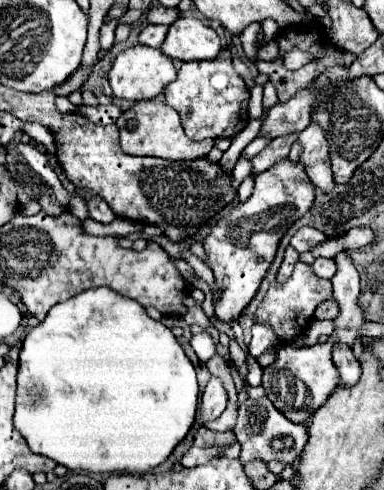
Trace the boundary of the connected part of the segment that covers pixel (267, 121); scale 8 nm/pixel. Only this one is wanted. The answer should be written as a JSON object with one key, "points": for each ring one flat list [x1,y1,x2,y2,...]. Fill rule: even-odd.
{"points":[[310,88,310,90,298,92,294,98,290,98,284,104,278,102,266,114,260,126,260,134,268,138,276,138,288,132,302,132,310,124,310,110,312,110,312,104,316,102,314,96,316,92,312,92]]}

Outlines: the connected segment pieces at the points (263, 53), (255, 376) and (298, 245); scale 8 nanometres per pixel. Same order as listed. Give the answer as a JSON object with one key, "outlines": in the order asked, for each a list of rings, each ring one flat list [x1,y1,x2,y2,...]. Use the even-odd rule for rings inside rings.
{"outlines":[[[266,42,258,52,256,52,256,60,276,60,278,58,278,44,276,42]],[[252,356,246,358,246,364,248,364,248,384,250,386,258,386,262,382,262,368,260,368,260,364]],[[304,226,304,228,300,228,300,230,292,236,290,246,296,248,298,252,308,252,310,248,318,246,318,244,324,242,324,240,326,240,326,238,324,238,324,234,322,234,320,230,316,230,316,228,312,228,312,226]]]}

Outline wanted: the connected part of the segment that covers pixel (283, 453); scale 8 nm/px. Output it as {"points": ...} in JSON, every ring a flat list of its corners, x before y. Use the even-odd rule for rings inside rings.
{"points":[[266,396,260,398,260,400,252,400,248,398,242,408,238,410,238,422,234,426,234,434,242,446,242,454,240,454,240,460,246,464,246,462,252,462,252,460,262,460,262,462,272,462,272,460,278,460,286,466,292,466,292,462,298,458,298,454,302,452,306,440,308,440,308,430,306,430,306,424,300,422,292,422,288,420],[284,436,290,436,292,438,292,448,286,448,284,446]]}

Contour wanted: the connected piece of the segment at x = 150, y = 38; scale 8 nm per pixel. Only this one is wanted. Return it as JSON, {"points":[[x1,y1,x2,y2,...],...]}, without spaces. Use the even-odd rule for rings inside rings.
{"points":[[148,24,140,36,138,36,138,44,150,46,150,48,160,48,160,44,164,42,168,32,168,26,156,26,156,24]]}

